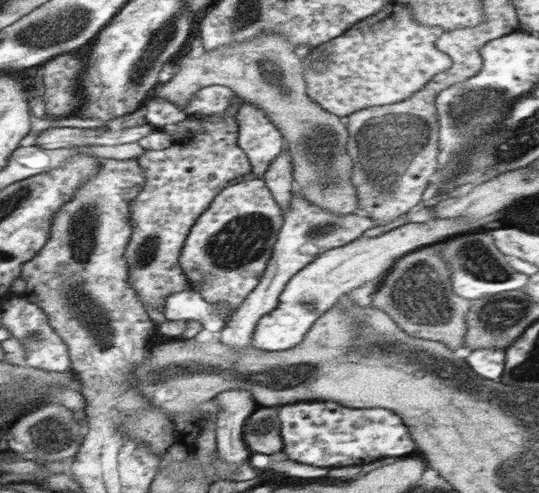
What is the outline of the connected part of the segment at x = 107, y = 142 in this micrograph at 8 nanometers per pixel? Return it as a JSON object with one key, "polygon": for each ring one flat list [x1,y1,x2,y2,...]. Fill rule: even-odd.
{"polygon":[[148,124,126,127,121,130,56,127,49,128,36,140,41,147,56,150,59,148,77,148,93,146,116,146,140,142,146,135,158,128]]}

